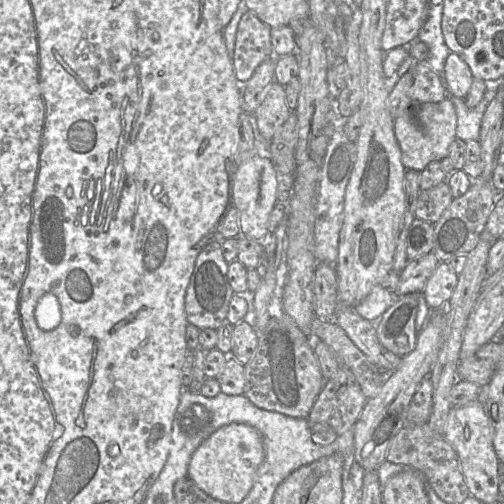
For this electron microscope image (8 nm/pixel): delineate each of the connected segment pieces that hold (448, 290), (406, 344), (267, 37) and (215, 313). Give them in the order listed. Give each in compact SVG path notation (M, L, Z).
M440 262L423 290L423 296L432 310L447 304L457 286L458 276L447 262Z
M419 294L401 296L375 323L380 343L395 355L403 357L416 346L419 332L416 332L415 324Z
M248 10L239 21L233 53L233 70L238 83L248 82L255 69L271 57L271 28Z
M220 240L209 242L198 254L185 295L185 313L190 324L200 330L217 329L227 318L230 300L234 294L228 278L229 263L225 260Z

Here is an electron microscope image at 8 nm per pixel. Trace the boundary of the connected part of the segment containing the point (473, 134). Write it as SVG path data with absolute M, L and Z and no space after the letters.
M501 79L487 80L485 85L484 97L474 108L466 106L465 98L448 95L448 99L453 103L457 115L456 138L463 141L479 140L483 115L499 88L502 87Z

